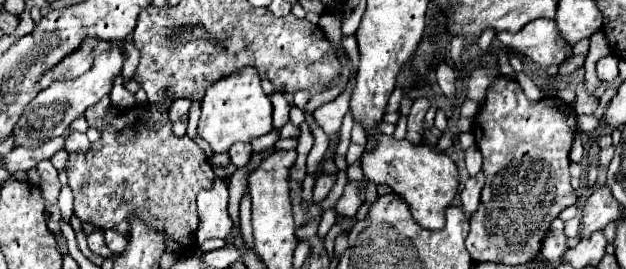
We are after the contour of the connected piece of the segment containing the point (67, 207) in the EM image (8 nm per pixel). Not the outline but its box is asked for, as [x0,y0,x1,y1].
[60,185,73,222]

